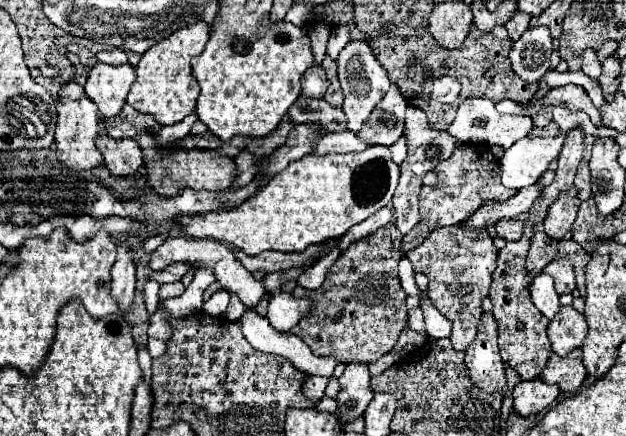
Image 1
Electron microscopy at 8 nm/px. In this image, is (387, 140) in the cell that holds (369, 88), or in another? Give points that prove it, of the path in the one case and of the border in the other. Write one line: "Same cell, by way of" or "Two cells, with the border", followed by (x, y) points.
Two cells, with the border (356, 133), (363, 127), (373, 108), (385, 97), (392, 83)

